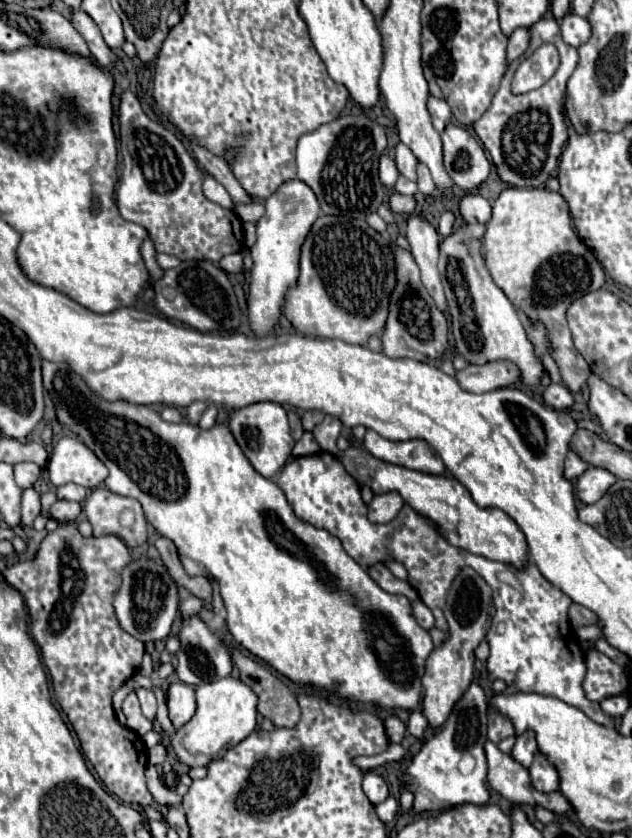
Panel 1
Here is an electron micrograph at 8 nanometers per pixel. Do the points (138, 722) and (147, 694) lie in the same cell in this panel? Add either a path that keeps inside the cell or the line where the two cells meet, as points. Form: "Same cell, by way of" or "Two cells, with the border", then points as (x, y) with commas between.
Two cells, with the border (136, 692), (137, 697), (139, 698), (141, 709), (143, 710), (145, 717), (154, 722)

